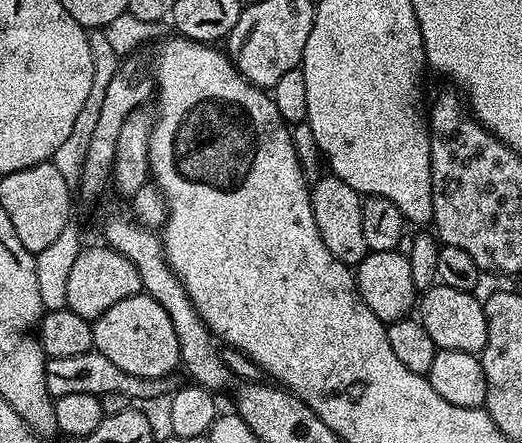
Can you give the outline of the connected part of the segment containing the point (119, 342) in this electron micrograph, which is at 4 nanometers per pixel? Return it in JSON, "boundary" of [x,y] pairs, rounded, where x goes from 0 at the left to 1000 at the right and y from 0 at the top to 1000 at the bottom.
{"boundary":[[[266,661],[253,670],[238,670],[238,679],[226,679],[222,688],[215,688],[215,698],[207,698],[207,707],[178,722],[176,736],[180,790],[199,806],[207,806],[207,815],[215,815],[215,824],[238,833],[238,842],[284,856],[316,856],[331,849],[333,835],[343,835],[349,808],[337,743],[330,743],[330,716],[322,716],[322,707],[314,707],[310,691],[291,668]]]}

